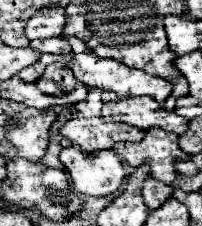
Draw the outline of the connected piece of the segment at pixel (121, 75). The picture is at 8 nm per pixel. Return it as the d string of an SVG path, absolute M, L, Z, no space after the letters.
M84 52L84 54L76 54L72 62L68 62L68 66L72 68L74 76L84 82L90 88L100 88L100 90L110 90L116 92L118 98L126 98L126 96L152 96L156 102L164 104L166 98L172 94L172 84L166 78L148 74L144 70L136 70L136 68L128 68L118 60L98 60L94 52Z

